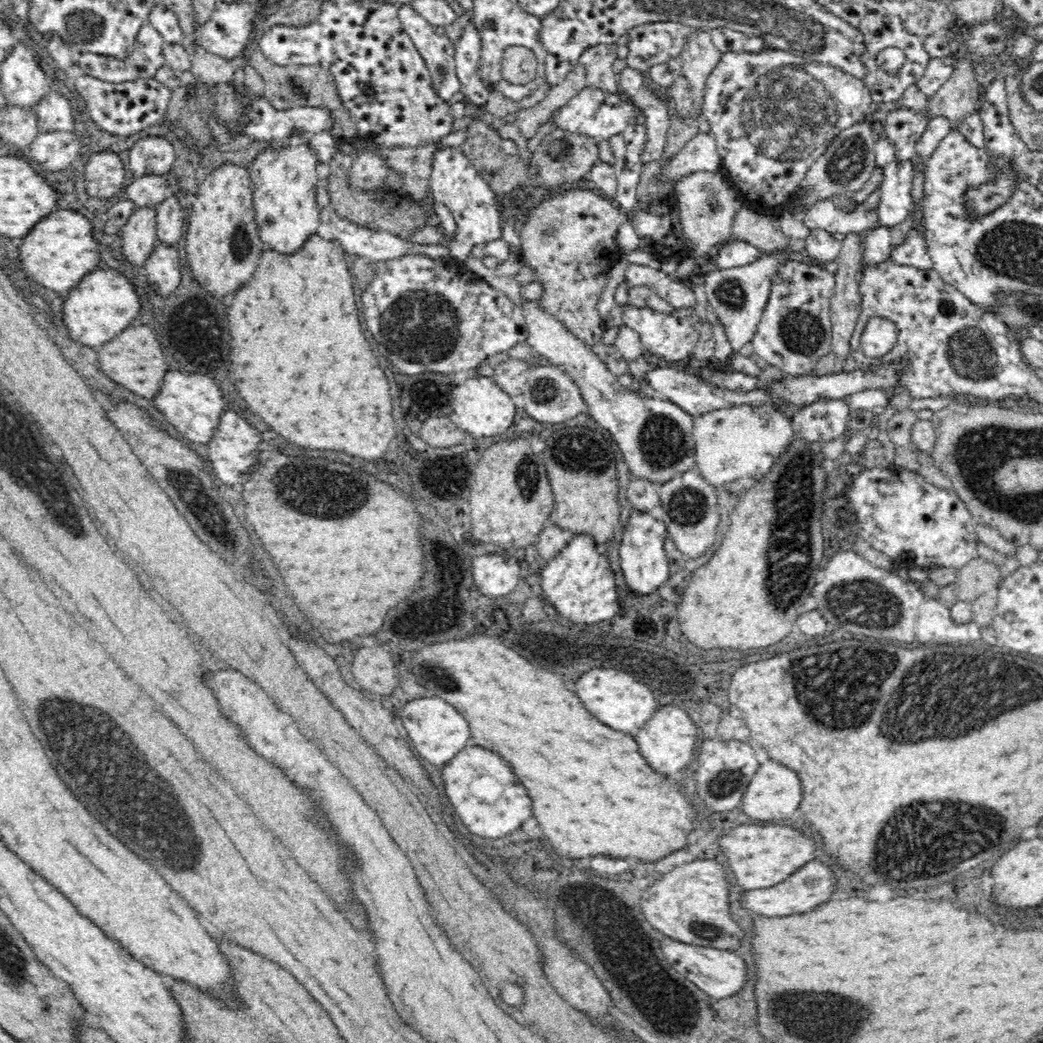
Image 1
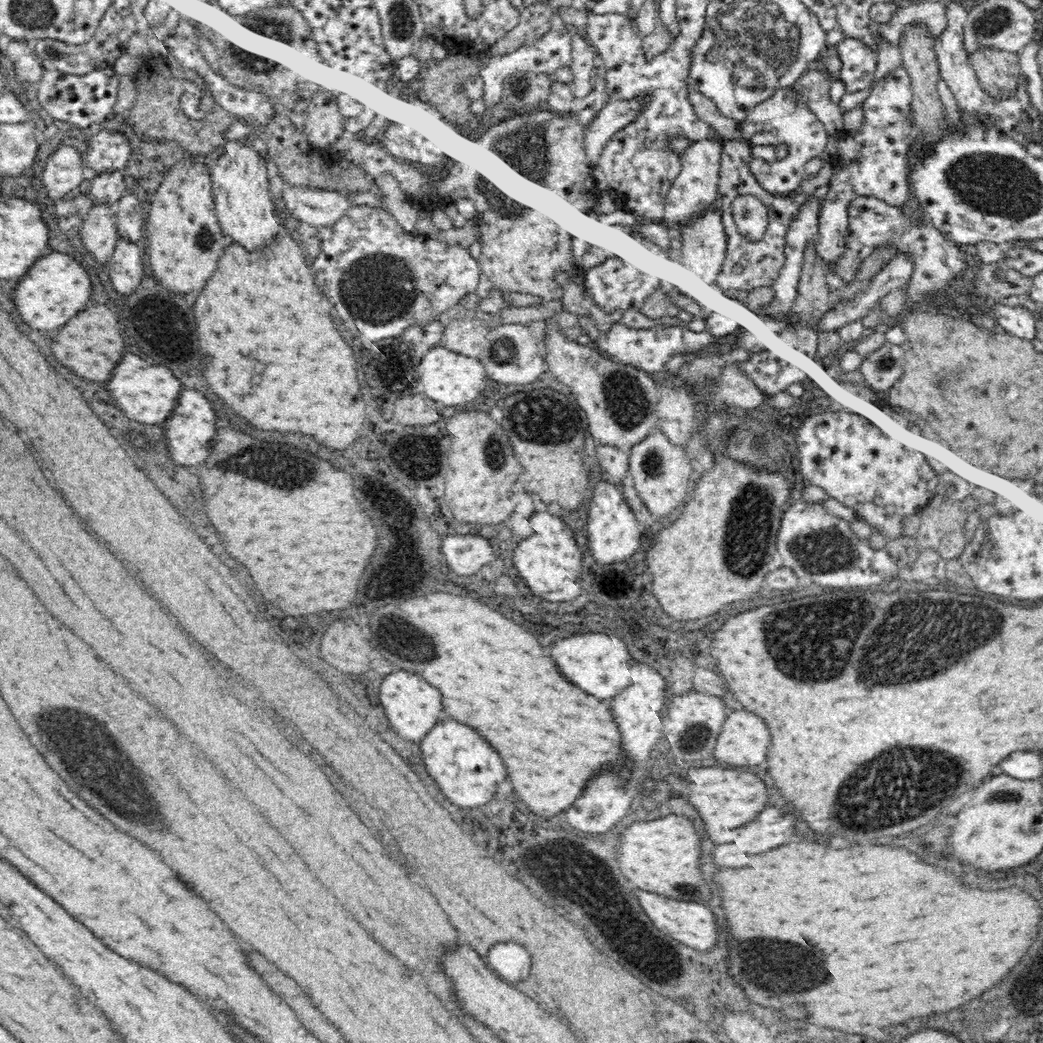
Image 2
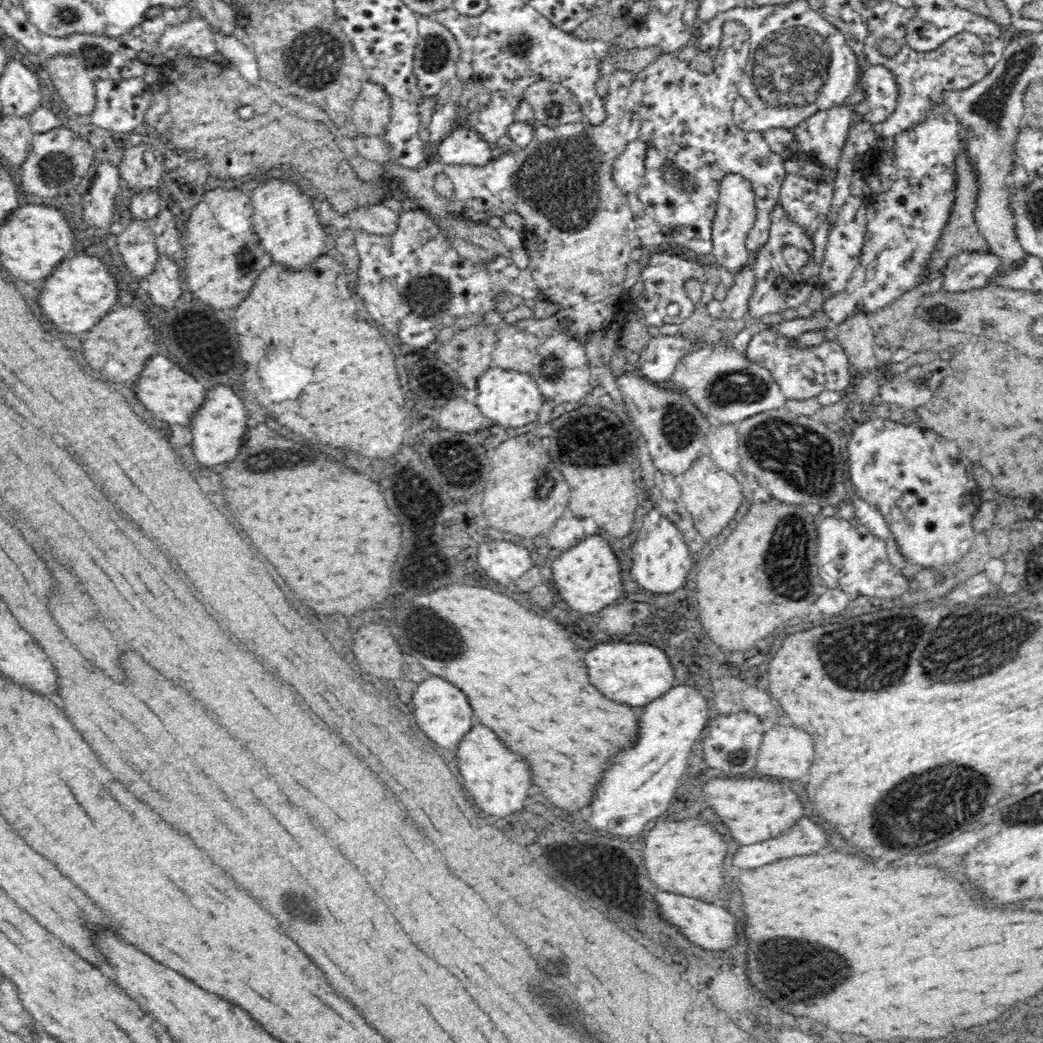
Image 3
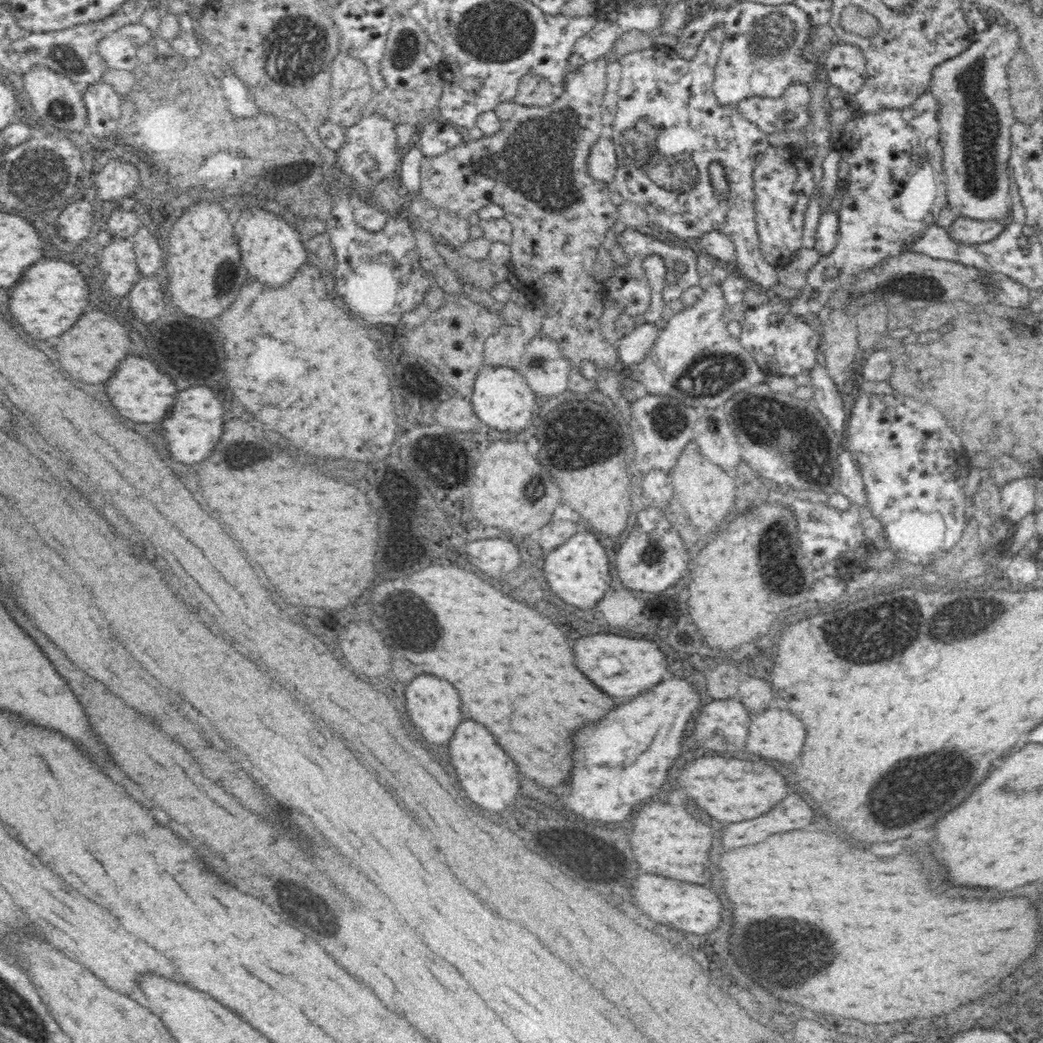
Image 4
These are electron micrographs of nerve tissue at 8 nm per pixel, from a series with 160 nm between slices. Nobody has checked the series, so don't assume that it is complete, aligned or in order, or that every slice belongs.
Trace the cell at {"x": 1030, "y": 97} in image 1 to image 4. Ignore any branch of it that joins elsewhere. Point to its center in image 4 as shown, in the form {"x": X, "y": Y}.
{"x": 976, "y": 122}

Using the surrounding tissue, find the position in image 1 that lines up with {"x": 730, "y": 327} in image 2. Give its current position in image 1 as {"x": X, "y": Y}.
{"x": 769, "y": 382}

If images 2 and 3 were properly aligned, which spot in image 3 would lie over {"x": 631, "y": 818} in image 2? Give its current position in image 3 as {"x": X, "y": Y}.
{"x": 673, "y": 820}

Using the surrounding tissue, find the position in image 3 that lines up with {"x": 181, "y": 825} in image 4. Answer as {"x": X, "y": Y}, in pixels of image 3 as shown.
{"x": 179, "y": 826}

